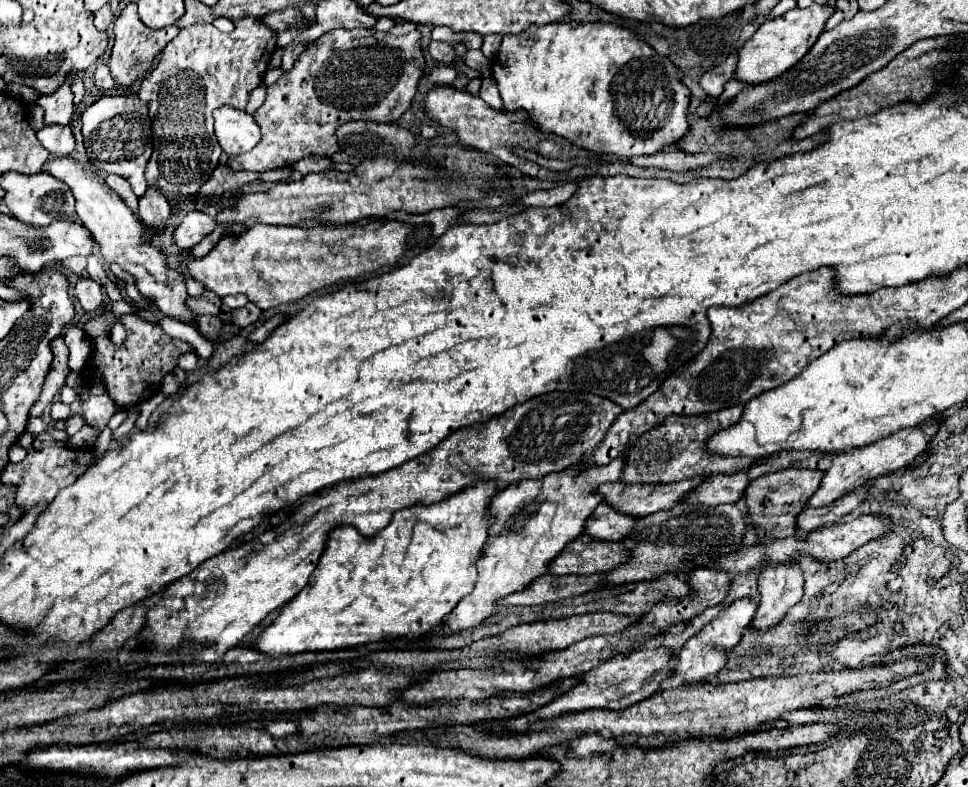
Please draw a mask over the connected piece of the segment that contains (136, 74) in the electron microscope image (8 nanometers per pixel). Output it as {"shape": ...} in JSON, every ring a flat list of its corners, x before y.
{"shape":[[127,4,127,8,115,20,113,32,115,32,115,44,113,44,111,58,109,58,109,70,115,80,115,86,129,88,133,82,137,82,149,74,149,68,155,62,157,54,167,46,167,42,171,42,181,32,181,28,169,26,169,28,161,28,161,30,151,30,145,24,141,24,141,20,137,16,137,4]]}

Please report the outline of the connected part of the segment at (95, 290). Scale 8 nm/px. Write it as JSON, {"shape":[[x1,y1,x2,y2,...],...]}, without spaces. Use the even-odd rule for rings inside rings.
{"shape":[[79,280,73,288,73,296,77,298,77,302,81,304,81,308,89,314,95,312,101,306,103,294,101,294,101,286,95,284,93,280]]}

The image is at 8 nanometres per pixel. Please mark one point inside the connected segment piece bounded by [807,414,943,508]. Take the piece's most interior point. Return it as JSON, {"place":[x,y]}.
{"place":[849,470]}

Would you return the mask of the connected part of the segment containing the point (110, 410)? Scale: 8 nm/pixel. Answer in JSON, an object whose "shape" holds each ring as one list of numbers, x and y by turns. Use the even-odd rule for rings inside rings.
{"shape":[[107,394,89,396,87,400,83,400,83,418,89,426,95,426,95,428,103,430,107,420,113,414,115,414,115,404,109,400]]}

